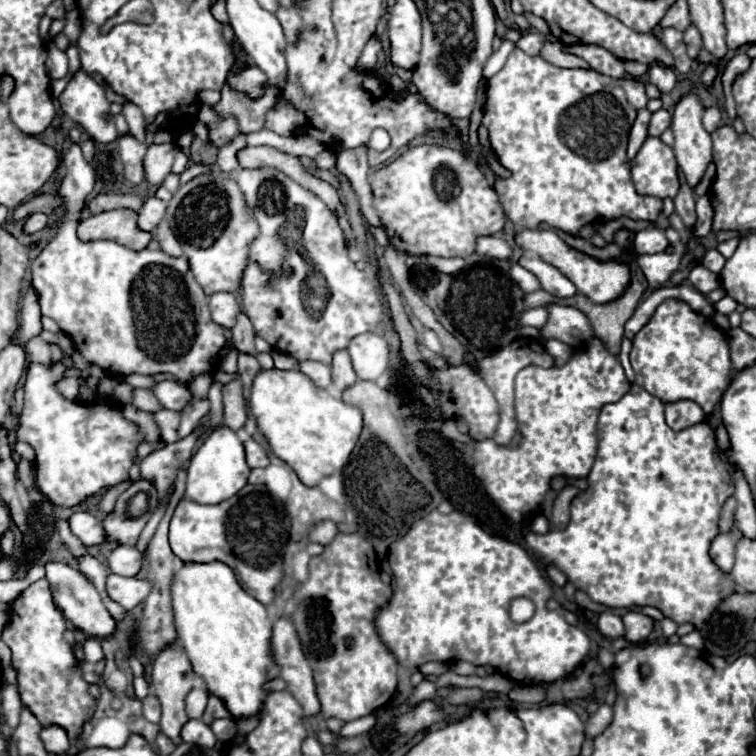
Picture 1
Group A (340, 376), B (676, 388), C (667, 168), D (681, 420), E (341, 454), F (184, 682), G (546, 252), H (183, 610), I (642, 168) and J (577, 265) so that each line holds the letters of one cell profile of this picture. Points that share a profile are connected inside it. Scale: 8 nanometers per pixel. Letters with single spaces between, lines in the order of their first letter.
A
B
C I
D
E
F
G J
H

